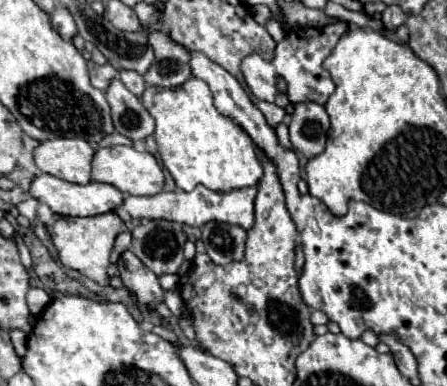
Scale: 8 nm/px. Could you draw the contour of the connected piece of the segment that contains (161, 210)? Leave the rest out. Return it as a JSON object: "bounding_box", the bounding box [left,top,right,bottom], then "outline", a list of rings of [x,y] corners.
{"bounding_box":[121,185,257,229],"outline":[[[197,185],[191,193],[187,191],[163,191],[153,197],[133,197],[125,195],[125,201],[121,203],[121,209],[127,211],[133,219],[165,219],[175,223],[185,223],[191,227],[205,225],[207,221],[225,221],[233,225],[241,225],[243,229],[249,229],[253,225],[253,201],[257,195],[257,187],[245,187],[237,191],[211,191],[203,185]]]}

